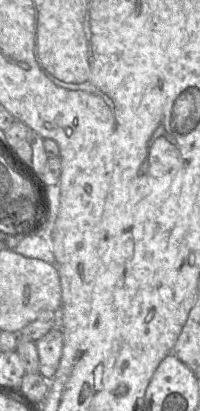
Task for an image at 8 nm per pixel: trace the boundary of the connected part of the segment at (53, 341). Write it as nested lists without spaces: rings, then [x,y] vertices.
[[[53,328],[36,341],[39,356],[39,373],[51,380],[58,369],[63,350],[63,334],[60,328]]]

